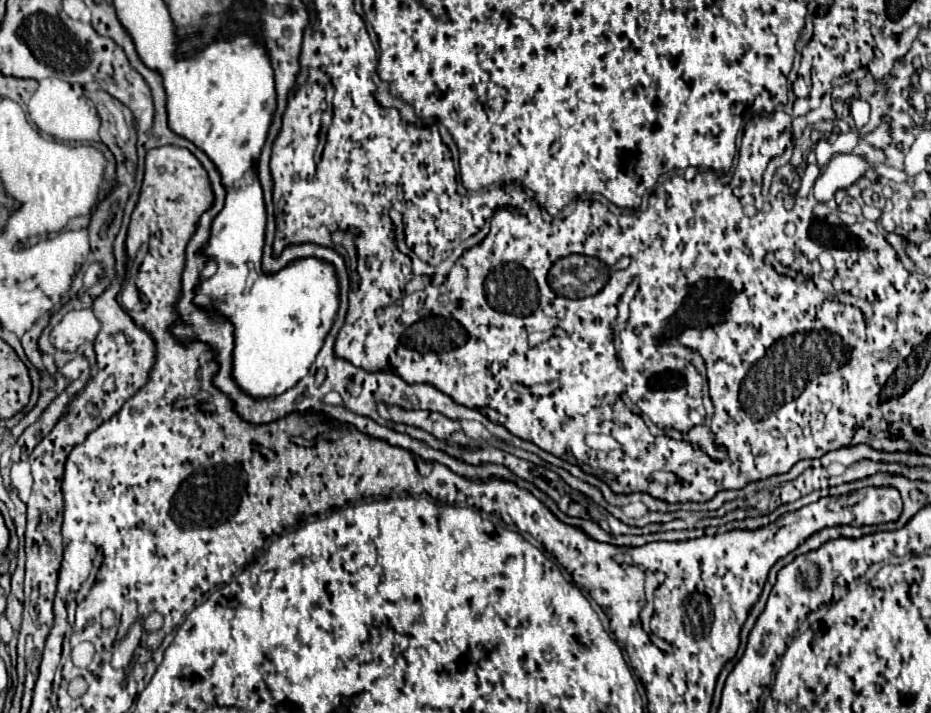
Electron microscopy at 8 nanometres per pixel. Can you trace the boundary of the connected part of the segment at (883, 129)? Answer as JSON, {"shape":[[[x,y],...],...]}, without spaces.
{"shape":[[[884,116],[882,124],[878,130],[863,136],[863,140],[870,142],[876,148],[886,148],[892,142],[892,134],[890,134],[890,118]]]}

